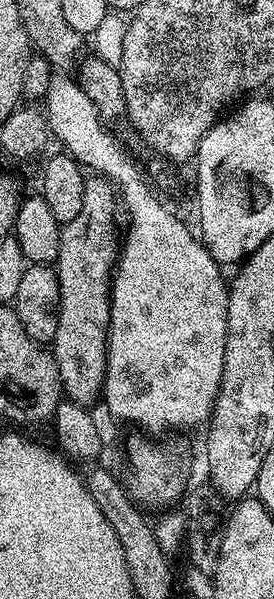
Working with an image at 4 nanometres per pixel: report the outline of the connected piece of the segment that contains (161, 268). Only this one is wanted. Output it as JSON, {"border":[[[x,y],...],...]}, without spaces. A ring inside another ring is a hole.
{"border":[[[54,73],[49,82],[49,88],[43,100],[43,110],[49,121],[49,129],[54,140],[58,139],[62,143],[64,150],[72,155],[82,168],[96,173],[109,180],[113,184],[118,196],[119,207],[123,212],[123,219],[129,222],[129,228],[124,228],[123,238],[119,243],[119,254],[117,256],[117,266],[113,269],[113,285],[109,289],[109,344],[107,345],[107,369],[105,370],[105,390],[103,392],[103,403],[105,407],[117,419],[122,419],[125,423],[134,423],[134,428],[148,433],[153,437],[165,437],[168,431],[185,431],[188,427],[204,428],[208,424],[209,417],[213,413],[213,403],[217,399],[217,394],[221,388],[221,378],[223,377],[223,363],[225,350],[227,349],[227,301],[229,300],[229,288],[227,279],[221,276],[223,271],[222,264],[217,263],[211,257],[211,253],[206,249],[204,242],[196,234],[193,235],[185,228],[185,223],[181,219],[173,216],[173,211],[169,207],[161,204],[162,196],[151,186],[143,167],[136,163],[131,156],[125,152],[125,147],[112,135],[105,131],[106,120],[101,118],[97,112],[97,107],[83,93],[80,82],[76,78],[70,77],[65,73]]]}

